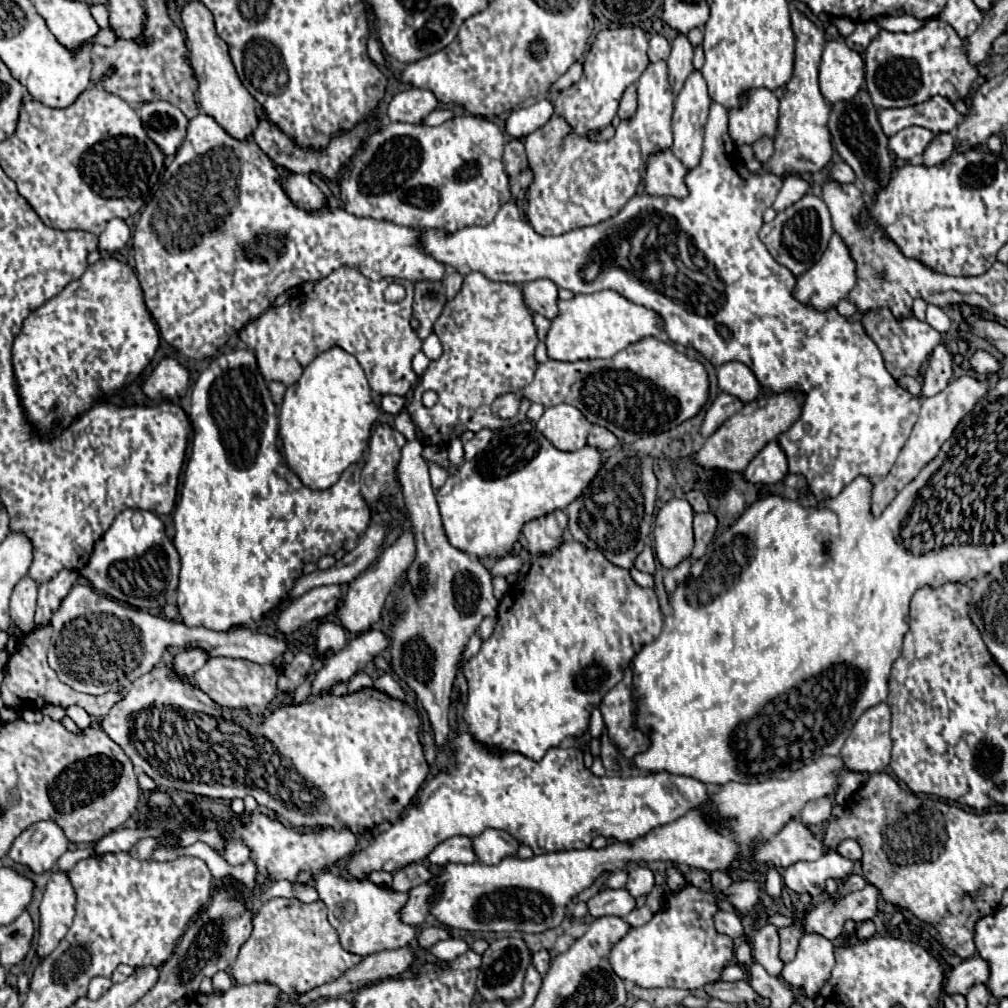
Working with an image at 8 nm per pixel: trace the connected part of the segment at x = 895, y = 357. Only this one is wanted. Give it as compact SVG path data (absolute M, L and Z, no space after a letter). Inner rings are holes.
M875 309L875 311L867 311L863 317L863 325L867 329L867 333L871 335L871 339L877 343L885 367L887 371L899 379L903 375L911 375L917 377L921 365L929 359L931 351L939 345L941 341L941 333L935 331L929 323L919 321L917 317L905 317L905 319L895 319L891 315L889 309Z

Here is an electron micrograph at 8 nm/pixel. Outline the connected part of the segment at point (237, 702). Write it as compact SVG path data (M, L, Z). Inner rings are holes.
M211 657L195 675L195 685L205 691L215 703L223 707L241 707L255 713L263 713L269 705L281 695L277 689L279 669L275 665L259 665L247 659L227 659L227 657Z

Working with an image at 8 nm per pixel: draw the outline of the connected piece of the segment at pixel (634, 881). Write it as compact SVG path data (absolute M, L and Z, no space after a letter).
M635 865L629 869L629 881L627 881L627 891L633 897L641 897L641 895L649 895L653 889L653 873L647 867Z

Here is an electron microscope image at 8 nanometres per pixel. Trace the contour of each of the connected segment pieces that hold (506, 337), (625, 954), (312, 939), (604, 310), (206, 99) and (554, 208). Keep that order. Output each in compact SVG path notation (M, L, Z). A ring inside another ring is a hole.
M479 271L467 273L461 291L445 305L433 329L443 343L443 355L437 361L431 361L407 405L407 411L419 429L421 443L447 445L451 437L459 437L465 431L495 431L527 419L525 413L531 405L527 399L521 401L519 413L511 419L501 419L491 413L491 403L499 395L521 391L531 383L537 369L533 353L539 339L533 325L533 313L527 309L519 285L495 283ZM429 389L439 395L431 409L421 403L421 395Z
M685 883L677 891L665 895L665 909L657 911L645 925L631 927L629 933L611 949L609 961L613 971L639 987L679 987L701 989L717 981L721 971L733 959L733 939L719 933L713 917L719 911L719 897Z
M271 899L257 909L253 917L253 933L243 943L231 973L239 985L267 981L279 985L287 995L307 993L315 985L335 981L347 969L355 967L361 957L341 947L337 931L327 921L327 907L317 903L301 903L299 899Z
M605 289L599 293L579 293L569 301L559 299L559 317L551 321L547 335L547 355L557 361L609 359L627 345L645 337L657 337L663 331L659 313L627 301L623 295Z
M191 1L183 7L181 19L183 19L185 35L187 35L189 63L199 81L197 99L199 99L201 111L211 115L231 137L235 137L239 141L251 139L251 133L255 131L255 127L259 123L257 113L255 113L255 99L243 87L243 83L239 81L239 77L235 73L235 67L233 67L229 51L227 51L227 43L215 31L211 11L203 3Z
M657 61L651 63L637 81L637 97L639 109L637 113L621 121L617 133L609 141L589 141L587 137L577 137L571 133L571 127L561 117L551 117L541 129L533 131L525 139L527 159L535 173L535 181L529 189L527 197L527 217L531 227L539 235L563 235L571 229L583 225L595 225L613 217L633 195L645 191L645 171L647 171L647 157L651 153L669 149L673 145L671 133L671 115L673 115L673 91L667 81L667 63Z

